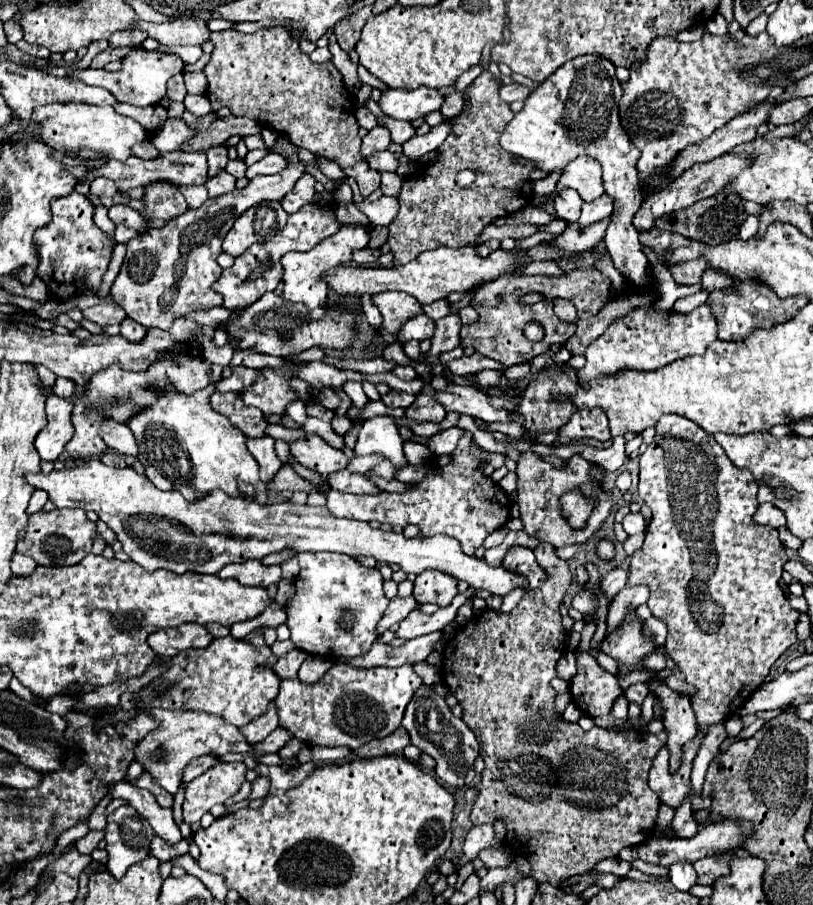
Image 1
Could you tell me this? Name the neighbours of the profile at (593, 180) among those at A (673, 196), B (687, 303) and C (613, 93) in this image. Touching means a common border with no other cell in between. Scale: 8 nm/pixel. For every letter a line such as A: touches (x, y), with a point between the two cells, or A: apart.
A: apart
B: apart
C: touches (593, 159)

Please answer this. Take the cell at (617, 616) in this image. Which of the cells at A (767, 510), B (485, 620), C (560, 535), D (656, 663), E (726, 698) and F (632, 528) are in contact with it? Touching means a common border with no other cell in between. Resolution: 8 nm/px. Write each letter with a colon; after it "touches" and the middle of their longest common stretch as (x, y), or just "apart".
A: apart
B: apart
C: apart
D: apart
E: touches (640, 585)
F: apart

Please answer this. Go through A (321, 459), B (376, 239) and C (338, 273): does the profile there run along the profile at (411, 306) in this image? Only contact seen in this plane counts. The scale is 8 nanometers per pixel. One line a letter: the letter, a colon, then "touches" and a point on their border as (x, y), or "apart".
A: apart
B: apart
C: touches (402, 292)

